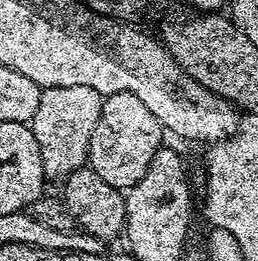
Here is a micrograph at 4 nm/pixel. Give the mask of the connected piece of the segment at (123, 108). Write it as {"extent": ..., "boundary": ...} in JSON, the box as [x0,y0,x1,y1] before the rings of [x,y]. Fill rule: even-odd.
{"extent":[87,92,165,192],"boundary":[[[117,92],[104,97],[101,116],[97,116],[97,128],[93,128],[89,140],[87,160],[93,172],[97,172],[102,180],[113,188],[126,192],[132,190],[149,172],[149,163],[164,145],[165,131],[163,125],[129,92]]]}

